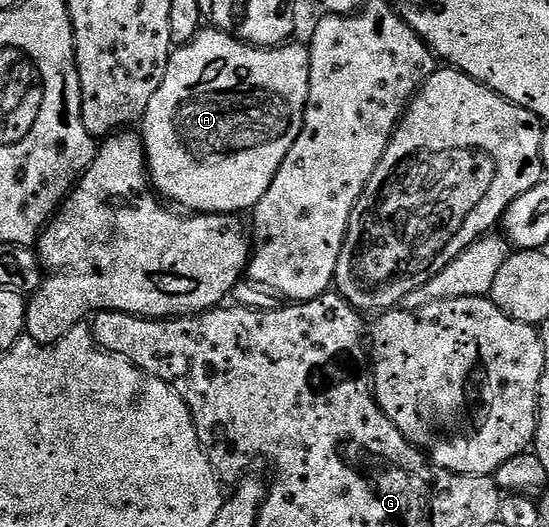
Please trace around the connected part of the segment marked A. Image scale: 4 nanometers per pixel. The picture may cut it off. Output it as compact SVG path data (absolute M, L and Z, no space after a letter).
M206 28L196 35L193 42L186 46L179 46L171 53L168 68L164 72L164 80L156 96L152 96L152 104L148 104L146 115L142 117L140 123L140 137L142 147L146 149L146 168L151 187L167 203L196 214L237 215L242 212L238 210L253 211L254 205L264 196L264 192L268 192L280 164L284 164L284 156L288 156L292 144L296 144L296 136L300 136L300 128L304 124L304 112L308 104L308 84L310 83L310 52L305 45L294 45L283 44L273 48L247 46L246 43L233 38L232 35L223 34L221 30Z

